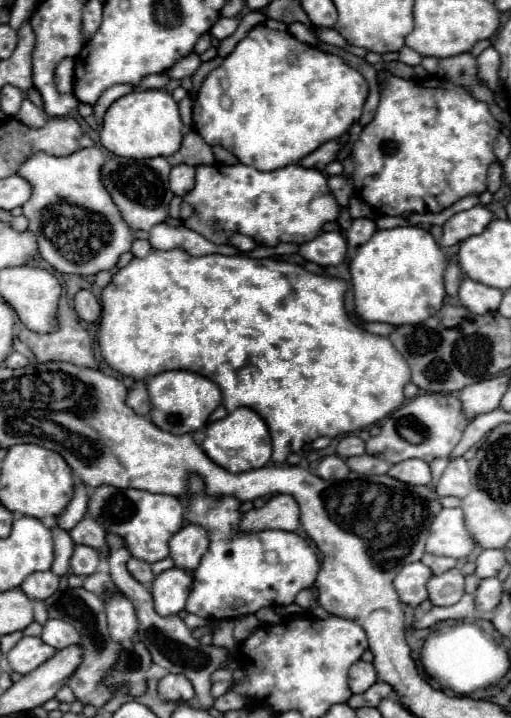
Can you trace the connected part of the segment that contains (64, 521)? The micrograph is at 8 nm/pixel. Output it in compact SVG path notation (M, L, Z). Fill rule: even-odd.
M75 486L75 496L69 502L69 506L65 508L65 512L57 518L57 524L65 530L71 530L87 512L87 494L83 486Z

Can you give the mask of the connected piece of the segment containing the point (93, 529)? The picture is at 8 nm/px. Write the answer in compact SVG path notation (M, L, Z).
M89 514L85 516L85 520L81 520L77 524L77 528L73 528L73 532L69 532L75 544L85 544L91 546L95 550L99 550L101 554L107 554L107 544L105 544L105 530L101 528L101 524L97 524L97 520L93 520Z

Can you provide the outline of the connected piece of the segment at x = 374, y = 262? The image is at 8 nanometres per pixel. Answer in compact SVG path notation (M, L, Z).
M397 226L391 230L377 230L371 240L357 250L349 272L351 266L355 310L367 322L387 322L393 326L419 324L443 306L443 272L447 258L425 228Z

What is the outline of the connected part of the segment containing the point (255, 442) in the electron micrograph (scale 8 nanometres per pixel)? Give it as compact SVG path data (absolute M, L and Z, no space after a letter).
M237 408L229 412L225 418L211 422L207 426L207 436L203 440L205 454L229 472L247 472L253 468L261 468L271 460L271 436L265 420L257 416L251 408Z

